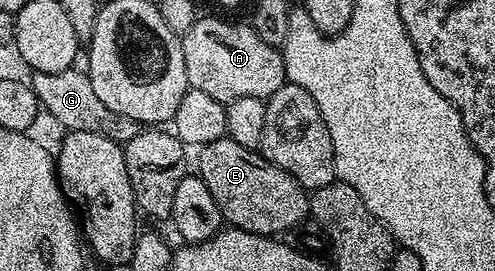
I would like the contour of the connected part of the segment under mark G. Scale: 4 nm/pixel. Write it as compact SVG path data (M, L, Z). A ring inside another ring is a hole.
M75 67L64 71L48 71L34 73L29 78L32 91L36 91L39 106L58 125L63 125L66 131L92 131L92 135L104 135L108 139L125 143L136 139L144 126L136 119L128 119L128 115L119 115L117 111L108 111L108 106L96 95L96 90L90 82L89 72L80 71Z

